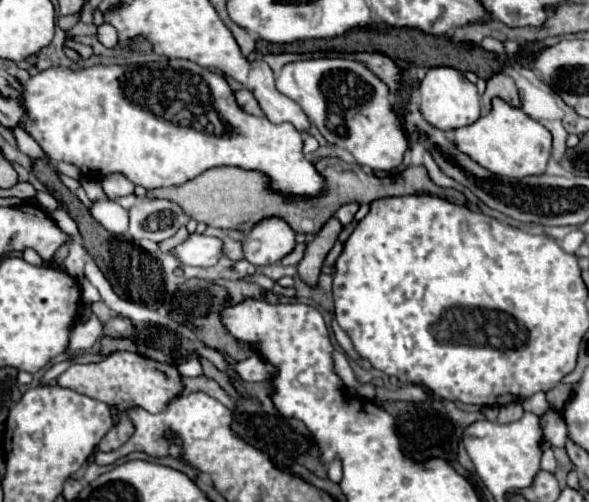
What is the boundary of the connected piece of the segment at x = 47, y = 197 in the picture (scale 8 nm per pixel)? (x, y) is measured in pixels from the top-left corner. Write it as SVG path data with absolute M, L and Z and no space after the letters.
M37 193L37 201L39 201L39 205L41 205L47 213L53 213L53 211L61 209L61 205L57 203L57 199L55 199L51 193Z

